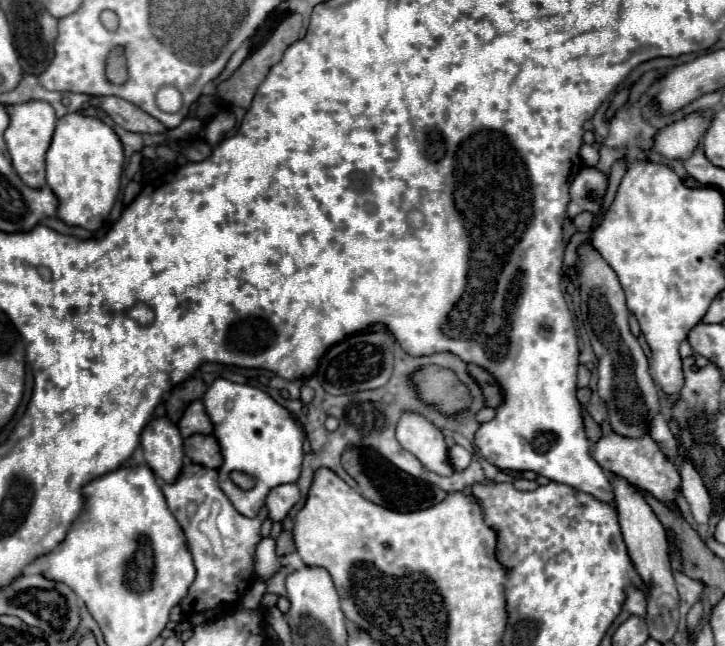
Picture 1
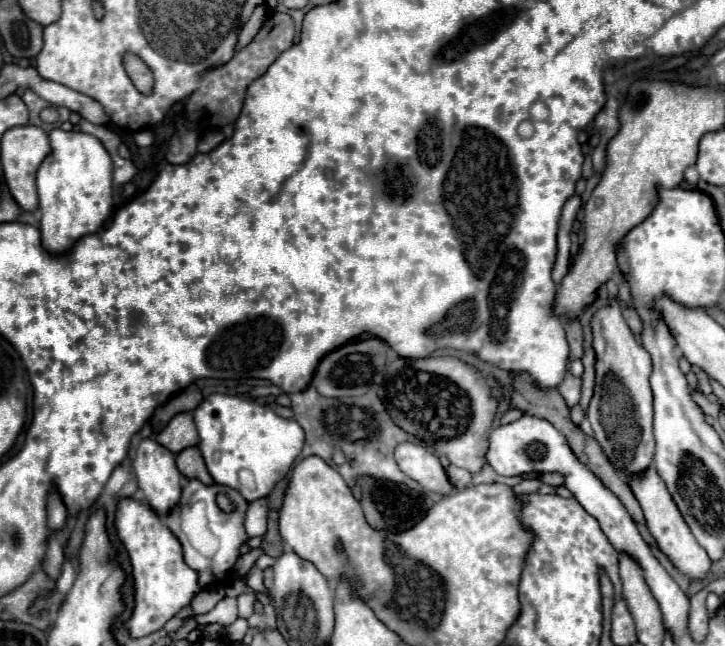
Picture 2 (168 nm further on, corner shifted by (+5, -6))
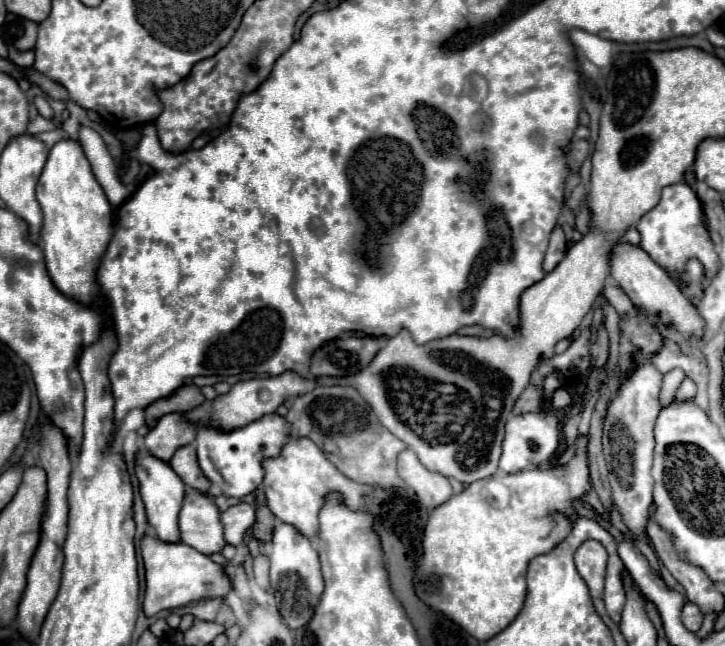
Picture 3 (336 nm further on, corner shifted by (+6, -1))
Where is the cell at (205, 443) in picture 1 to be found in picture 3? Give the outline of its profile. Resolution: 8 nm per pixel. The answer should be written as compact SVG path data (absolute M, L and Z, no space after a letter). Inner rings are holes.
M188 444L188 446L178 448L174 458L170 460L170 466L184 480L184 484L188 484L190 488L196 488L200 492L208 492L210 480L202 474L202 470L198 466L198 458L196 458L194 446Z

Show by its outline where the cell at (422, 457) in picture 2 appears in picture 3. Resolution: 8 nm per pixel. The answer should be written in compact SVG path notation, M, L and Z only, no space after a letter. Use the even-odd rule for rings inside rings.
M402 450L402 454L398 454L398 474L418 494L420 502L428 510L444 504L454 494L448 478L426 470L412 450Z

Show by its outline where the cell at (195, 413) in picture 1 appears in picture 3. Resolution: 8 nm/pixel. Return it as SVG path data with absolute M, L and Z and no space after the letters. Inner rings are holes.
M166 414L158 420L158 424L146 434L144 446L150 454L168 462L180 446L186 446L194 440L196 426L186 420L184 414Z

